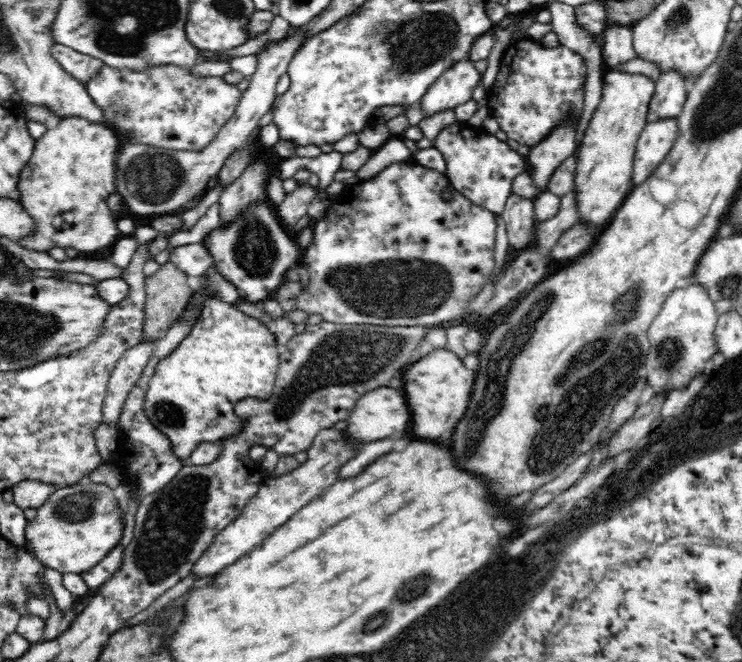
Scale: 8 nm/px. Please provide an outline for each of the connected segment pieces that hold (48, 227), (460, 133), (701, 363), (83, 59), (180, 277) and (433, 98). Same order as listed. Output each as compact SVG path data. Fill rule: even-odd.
M78 116L60 119L44 136L36 139L30 162L22 168L18 180L20 204L34 218L36 230L34 234L18 240L17 244L38 252L48 252L55 246L64 249L76 248L80 255L88 256L93 255L96 250L114 246L122 233L116 227L117 219L110 213L106 202L111 194L117 193L116 158L120 148L120 139L115 130L104 122L91 122Z
M455 123L443 129L440 134L437 135L433 146L442 152L444 160L446 161L445 174L449 178L449 184L462 194L465 198L468 198L470 202L484 207L486 210L496 214L502 214L506 201L513 194L512 180L527 170L526 157L518 154L518 151L514 151L506 143L498 139L495 135L479 134L479 131L475 131L465 125Z
M693 282L671 292L647 332L650 346L644 364L647 370L645 378L654 394L682 388L697 372L706 370L706 362L717 352L714 330L718 317L712 297L700 283Z
M55 43L52 46L52 57L62 66L62 69L86 85L95 78L103 68L103 63L80 52L72 51L72 48Z
M172 261L165 262L151 276L146 277L146 306L144 306L144 331L140 341L160 340L170 330L172 323L180 316L180 313L189 303L193 294L191 287L188 287L186 280L188 275L180 271Z
M468 59L460 60L428 88L426 95L419 101L427 118L472 99L474 90L482 82L482 75L474 63Z

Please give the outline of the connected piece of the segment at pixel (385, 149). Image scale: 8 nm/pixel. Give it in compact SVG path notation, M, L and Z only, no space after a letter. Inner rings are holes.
M394 137L376 149L369 160L356 171L358 182L374 178L378 172L388 168L390 164L412 160L412 154L402 138Z

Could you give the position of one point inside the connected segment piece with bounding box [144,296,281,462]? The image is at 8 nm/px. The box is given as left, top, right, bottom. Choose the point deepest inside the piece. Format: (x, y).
(229, 356)

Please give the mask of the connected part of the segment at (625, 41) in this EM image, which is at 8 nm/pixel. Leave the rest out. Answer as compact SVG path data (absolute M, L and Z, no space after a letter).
M609 23L602 34L604 67L609 70L639 58L632 47L632 31L626 26Z

